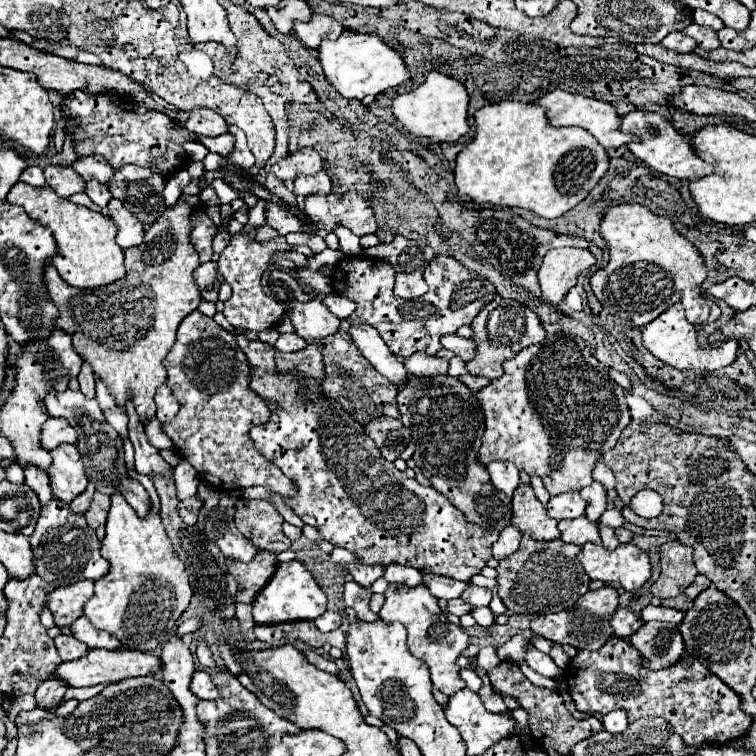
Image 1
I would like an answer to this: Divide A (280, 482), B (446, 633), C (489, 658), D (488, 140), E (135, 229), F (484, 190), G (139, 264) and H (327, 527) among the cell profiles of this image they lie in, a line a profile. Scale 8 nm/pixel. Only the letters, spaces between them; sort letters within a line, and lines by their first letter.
A
B
C
D F
E
G
H

